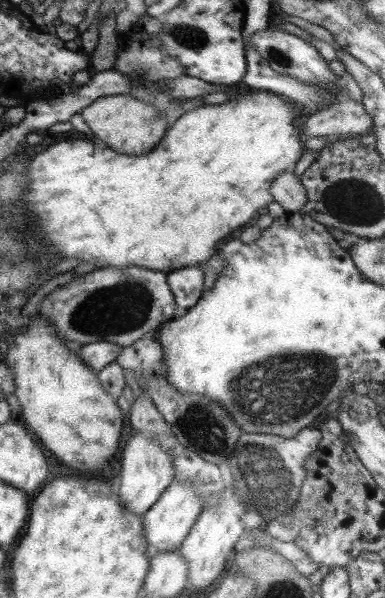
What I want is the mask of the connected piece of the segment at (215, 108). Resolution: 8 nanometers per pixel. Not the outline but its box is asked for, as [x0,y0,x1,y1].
[25,89,307,274]

